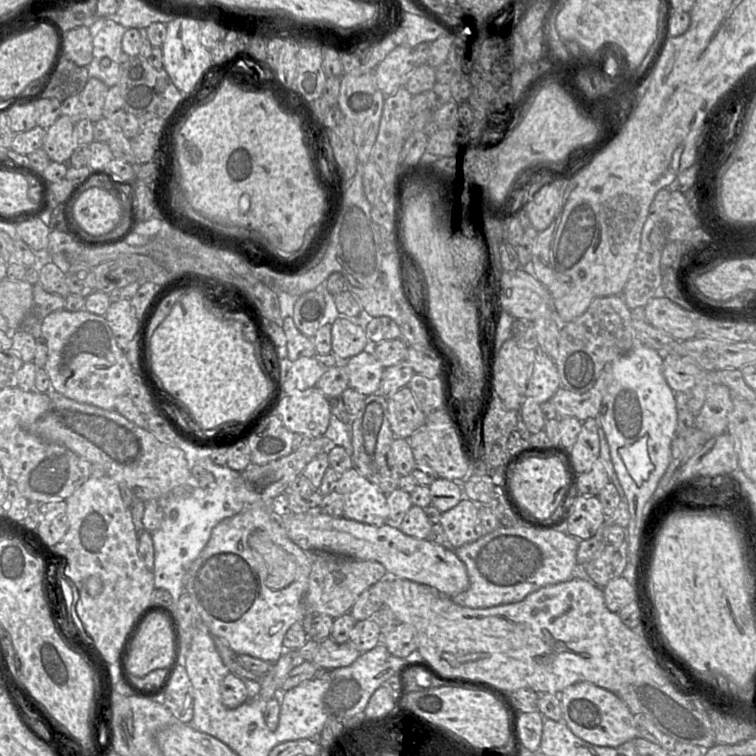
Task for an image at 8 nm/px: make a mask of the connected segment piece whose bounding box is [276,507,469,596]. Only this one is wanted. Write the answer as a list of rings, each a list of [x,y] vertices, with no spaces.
[[[319,507],[276,518],[289,539],[304,550],[333,552],[354,559],[376,561],[384,566],[388,576],[430,586],[445,596],[455,596],[469,585],[465,565],[454,549],[408,536],[397,526],[369,525],[343,516],[331,516]]]

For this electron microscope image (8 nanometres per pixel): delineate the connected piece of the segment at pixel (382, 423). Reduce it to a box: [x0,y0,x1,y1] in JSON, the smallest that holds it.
[350,393,400,494]

